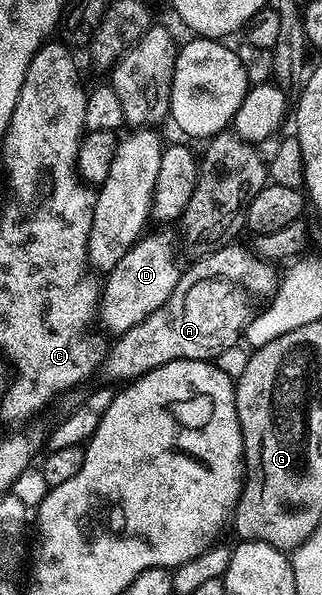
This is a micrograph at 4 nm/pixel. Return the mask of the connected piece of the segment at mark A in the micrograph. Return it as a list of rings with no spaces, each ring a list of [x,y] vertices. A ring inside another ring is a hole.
[[[235,246],[216,247],[199,257],[188,271],[186,268],[169,301],[157,313],[149,313],[141,325],[133,325],[133,329],[122,332],[116,338],[119,340],[110,344],[105,371],[115,379],[130,381],[174,359],[213,361],[225,349],[236,346],[251,318],[274,294],[277,271],[245,247]]]

